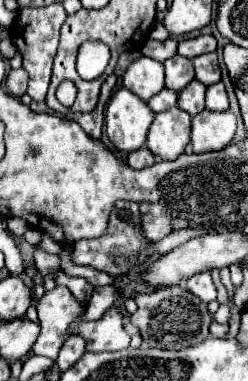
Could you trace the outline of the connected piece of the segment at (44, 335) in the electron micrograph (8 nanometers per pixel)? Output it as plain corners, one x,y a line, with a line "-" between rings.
58,285
50,293
44,293
38,303
38,319
40,319
40,337
34,343
32,351
36,355
44,355
50,359
58,357
58,351
64,343
64,333
68,325
78,319
84,309
76,303
68,287

